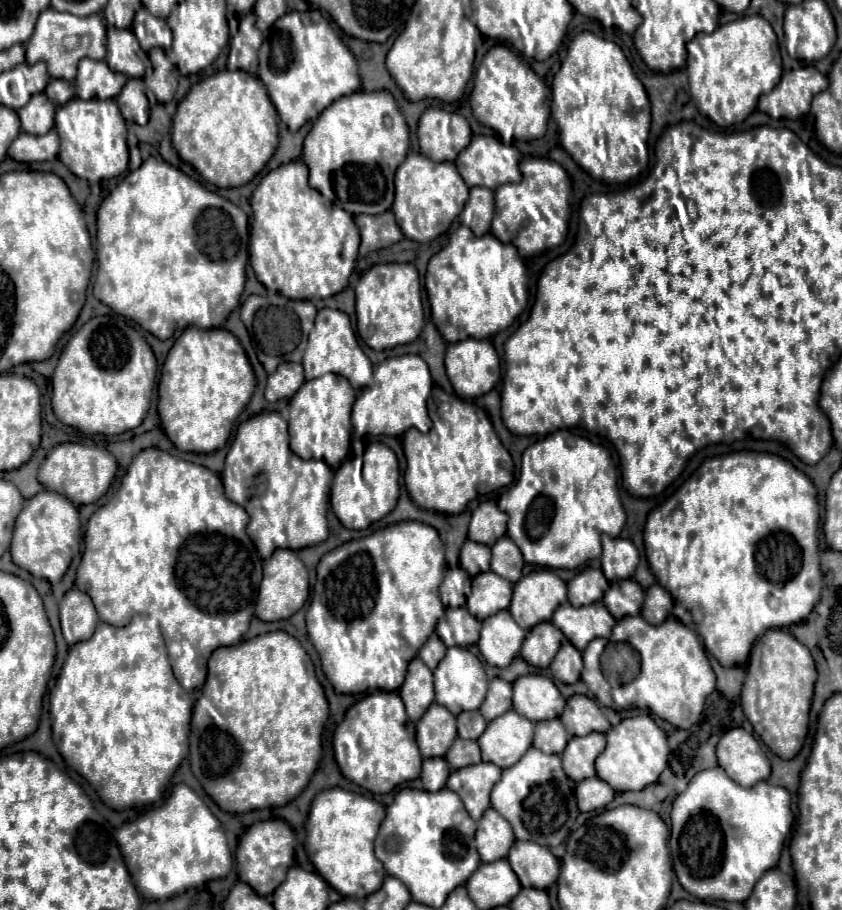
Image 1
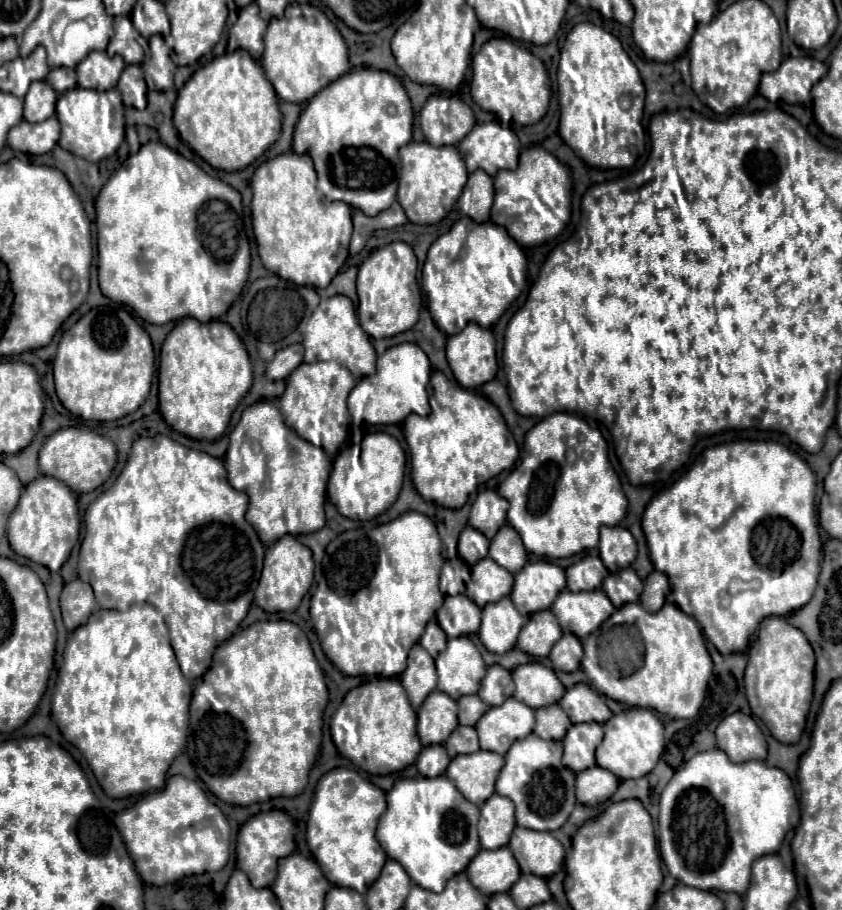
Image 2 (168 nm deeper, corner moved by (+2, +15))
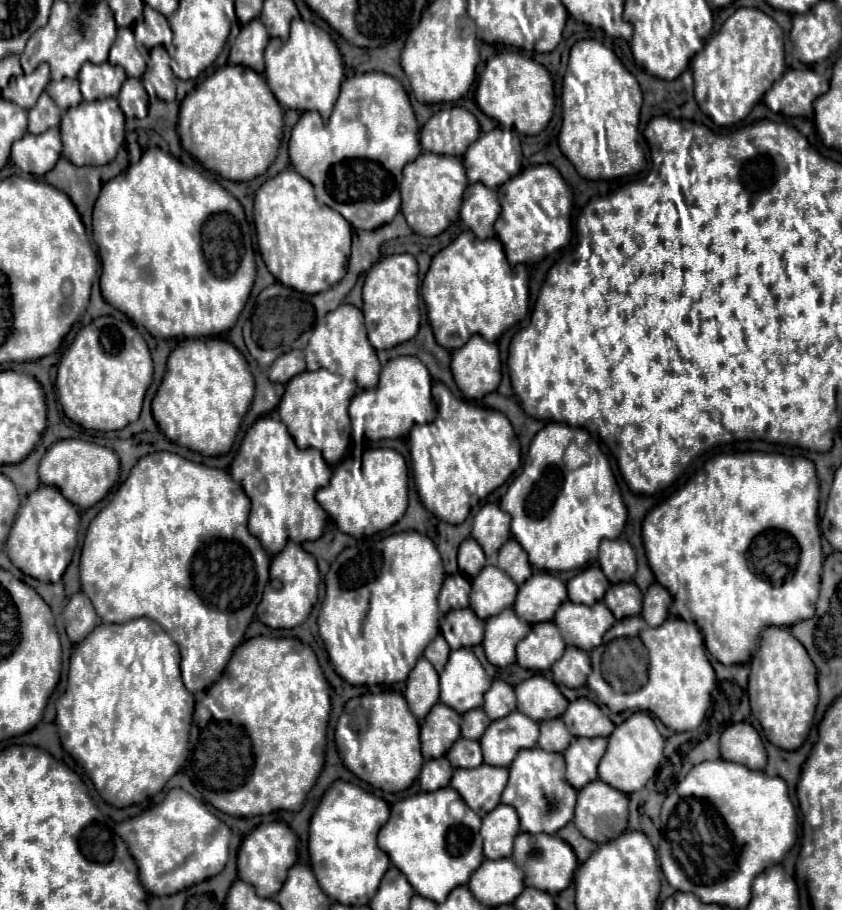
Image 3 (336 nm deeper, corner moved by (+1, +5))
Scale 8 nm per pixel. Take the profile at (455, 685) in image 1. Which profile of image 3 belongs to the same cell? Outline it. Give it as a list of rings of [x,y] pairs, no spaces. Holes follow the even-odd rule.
[[[471,648],[453,650],[439,678],[439,700],[459,714],[465,714],[475,706],[481,706],[483,694],[487,692],[487,686],[491,686],[491,678],[483,670],[481,662],[477,660]]]

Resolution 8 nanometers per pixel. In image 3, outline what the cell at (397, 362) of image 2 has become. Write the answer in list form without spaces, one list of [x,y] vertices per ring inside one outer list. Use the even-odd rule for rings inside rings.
[[[397,356],[389,360],[373,392],[359,391],[351,400],[348,408],[352,427],[352,442],[363,443],[364,440],[379,441],[383,439],[403,438],[409,434],[415,424],[429,424],[435,420],[435,406],[431,398],[431,376],[425,364],[415,356]]]

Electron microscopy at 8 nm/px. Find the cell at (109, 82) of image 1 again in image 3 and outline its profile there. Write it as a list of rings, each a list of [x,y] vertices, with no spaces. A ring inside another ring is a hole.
[[[87,62],[79,72],[81,94],[87,102],[117,96],[125,78],[127,74],[121,66],[111,66],[109,62],[103,62],[103,64]]]

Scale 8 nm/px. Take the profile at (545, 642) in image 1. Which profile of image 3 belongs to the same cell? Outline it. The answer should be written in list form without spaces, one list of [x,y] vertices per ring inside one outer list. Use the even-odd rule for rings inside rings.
[[[541,622],[519,640],[517,664],[527,670],[547,670],[563,656],[565,642],[553,622]]]

